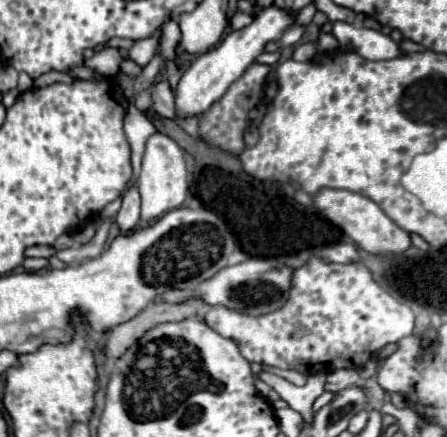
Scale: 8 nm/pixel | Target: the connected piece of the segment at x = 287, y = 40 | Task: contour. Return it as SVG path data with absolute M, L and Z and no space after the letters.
M291 27L291 29L287 29L287 31L281 35L279 45L281 45L281 47L295 45L295 43L301 39L301 35L303 35L303 33L305 33L305 27Z

